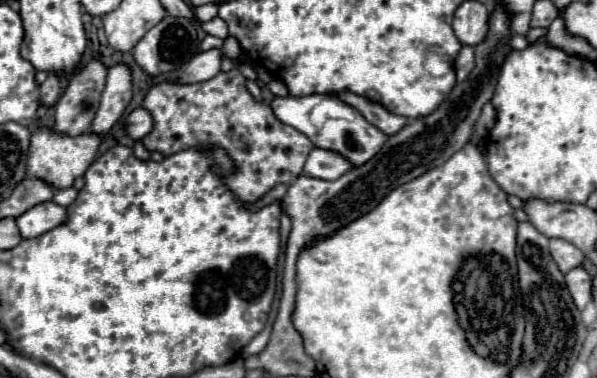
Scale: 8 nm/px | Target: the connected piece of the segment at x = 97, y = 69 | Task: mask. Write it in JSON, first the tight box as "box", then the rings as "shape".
{"box":[53,61,107,137],"shape":[[[91,61],[87,67],[71,75],[69,85],[55,105],[53,131],[69,137],[89,133],[101,93],[105,89],[107,67],[101,61]]]}

